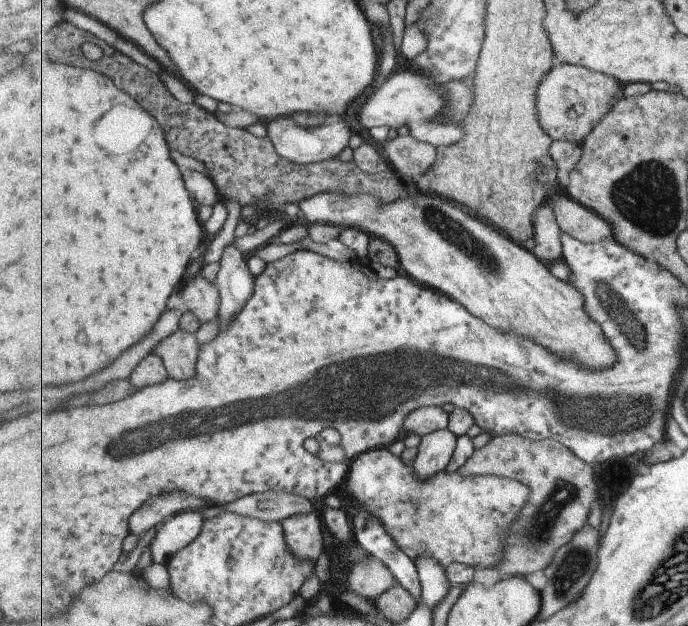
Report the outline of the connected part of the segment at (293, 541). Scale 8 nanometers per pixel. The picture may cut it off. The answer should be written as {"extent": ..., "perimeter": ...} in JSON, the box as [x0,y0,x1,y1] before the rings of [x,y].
{"extent":[282,513,325,559],"perimeter":[[[315,513],[293,515],[282,522],[292,555],[297,558],[315,559],[324,553],[325,536],[321,520]]]}

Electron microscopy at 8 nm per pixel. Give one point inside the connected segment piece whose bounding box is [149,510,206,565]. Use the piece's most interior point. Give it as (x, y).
(170, 537)

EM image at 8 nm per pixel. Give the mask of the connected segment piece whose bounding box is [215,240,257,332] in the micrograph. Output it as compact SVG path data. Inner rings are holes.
M235 240L224 248L219 259L220 271L215 283L222 295L220 332L231 326L233 319L241 314L241 310L255 292L257 276L251 274L248 262L248 258L239 250Z

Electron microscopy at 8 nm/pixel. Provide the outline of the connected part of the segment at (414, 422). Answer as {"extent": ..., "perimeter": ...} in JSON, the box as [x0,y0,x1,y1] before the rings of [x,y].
{"extent":[404,406,450,437],"perimeter":[[[444,406],[419,407],[405,417],[404,429],[422,437],[439,429],[446,429],[450,425],[450,414]]]}

